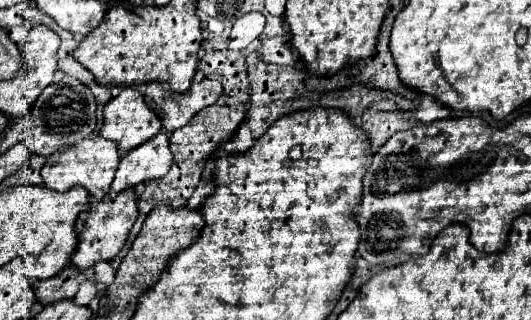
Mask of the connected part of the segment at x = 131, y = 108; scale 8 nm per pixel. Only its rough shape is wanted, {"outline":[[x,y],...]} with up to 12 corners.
{"outline":[[136,86],[104,106],[100,136],[120,154],[162,128]]}

